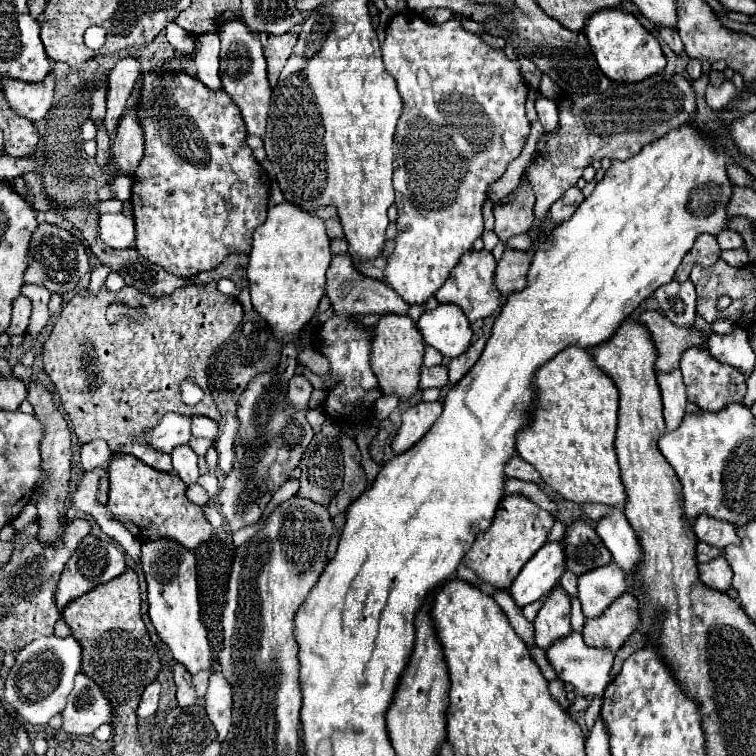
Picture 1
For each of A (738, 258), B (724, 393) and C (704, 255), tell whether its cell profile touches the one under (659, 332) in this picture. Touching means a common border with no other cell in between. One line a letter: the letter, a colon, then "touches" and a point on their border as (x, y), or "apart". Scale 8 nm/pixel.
A: apart
B: touches (688, 348)
C: apart

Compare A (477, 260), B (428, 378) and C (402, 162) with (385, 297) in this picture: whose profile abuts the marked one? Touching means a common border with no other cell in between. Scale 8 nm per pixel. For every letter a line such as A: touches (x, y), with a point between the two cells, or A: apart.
A: apart
B: apart
C: touches (397, 292)

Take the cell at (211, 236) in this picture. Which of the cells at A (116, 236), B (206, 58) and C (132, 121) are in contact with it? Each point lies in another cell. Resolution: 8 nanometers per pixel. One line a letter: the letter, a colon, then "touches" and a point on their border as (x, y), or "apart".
A: touches (135, 231)
B: touches (206, 85)
C: touches (144, 139)

